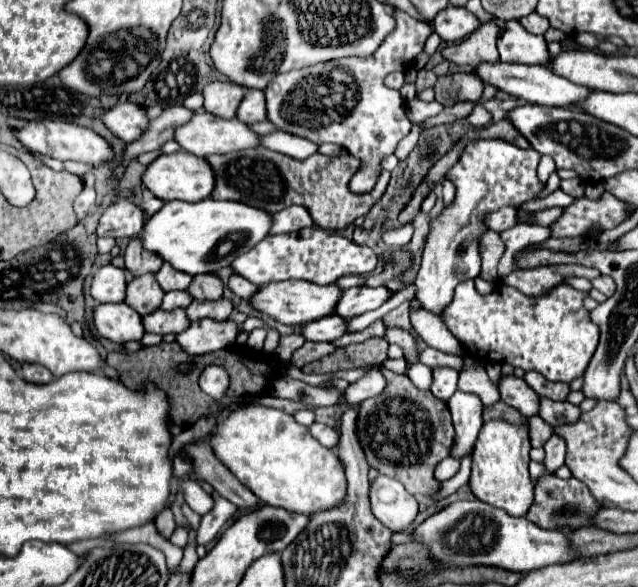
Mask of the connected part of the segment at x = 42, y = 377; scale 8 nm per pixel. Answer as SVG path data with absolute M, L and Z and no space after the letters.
M23 364L21 374L23 374L23 380L33 382L33 384L47 384L53 380L53 374L45 366L39 366L39 364Z

